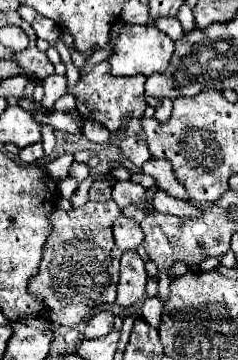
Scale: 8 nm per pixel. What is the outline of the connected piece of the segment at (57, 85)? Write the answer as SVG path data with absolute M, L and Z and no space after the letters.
M53 73L53 75L49 75L49 77L43 81L43 89L45 89L45 97L43 97L41 105L51 111L53 105L55 105L55 101L67 91L67 77Z

